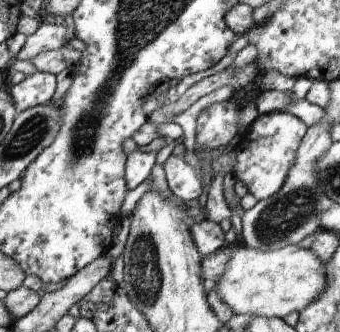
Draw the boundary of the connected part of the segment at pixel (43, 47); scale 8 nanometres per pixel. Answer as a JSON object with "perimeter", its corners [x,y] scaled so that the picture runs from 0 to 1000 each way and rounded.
{"perimeter":[[[121,63],[115,87],[97,105],[79,108],[76,127],[47,175],[94,181],[121,157],[174,151],[200,123],[191,108],[194,96],[197,81],[174,69],[144,72]]]}

